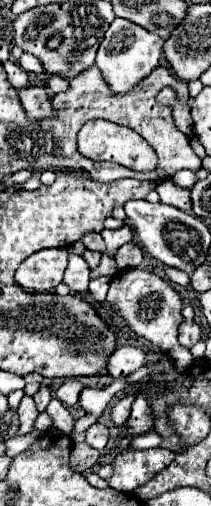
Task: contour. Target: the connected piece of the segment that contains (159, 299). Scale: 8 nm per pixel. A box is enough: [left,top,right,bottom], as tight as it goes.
[107,269,193,371]

